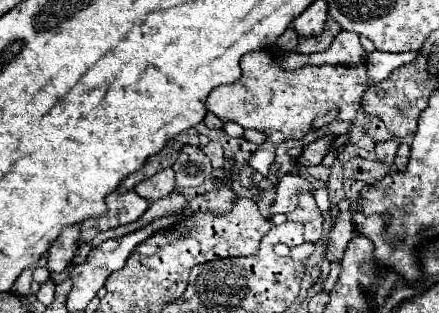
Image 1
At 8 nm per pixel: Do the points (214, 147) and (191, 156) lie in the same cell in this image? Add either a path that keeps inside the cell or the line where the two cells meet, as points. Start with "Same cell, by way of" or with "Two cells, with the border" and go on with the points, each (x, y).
Two cells, with the border (199, 147), (209, 158), (215, 171)

